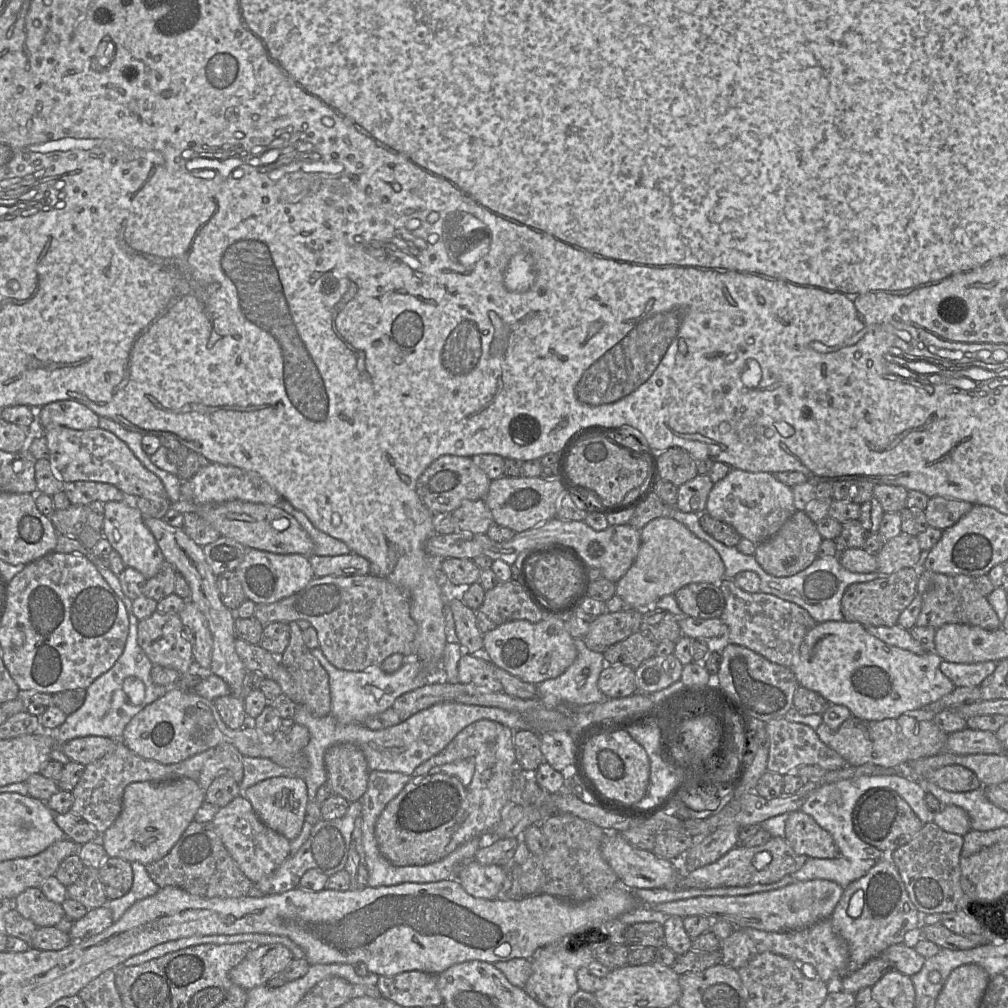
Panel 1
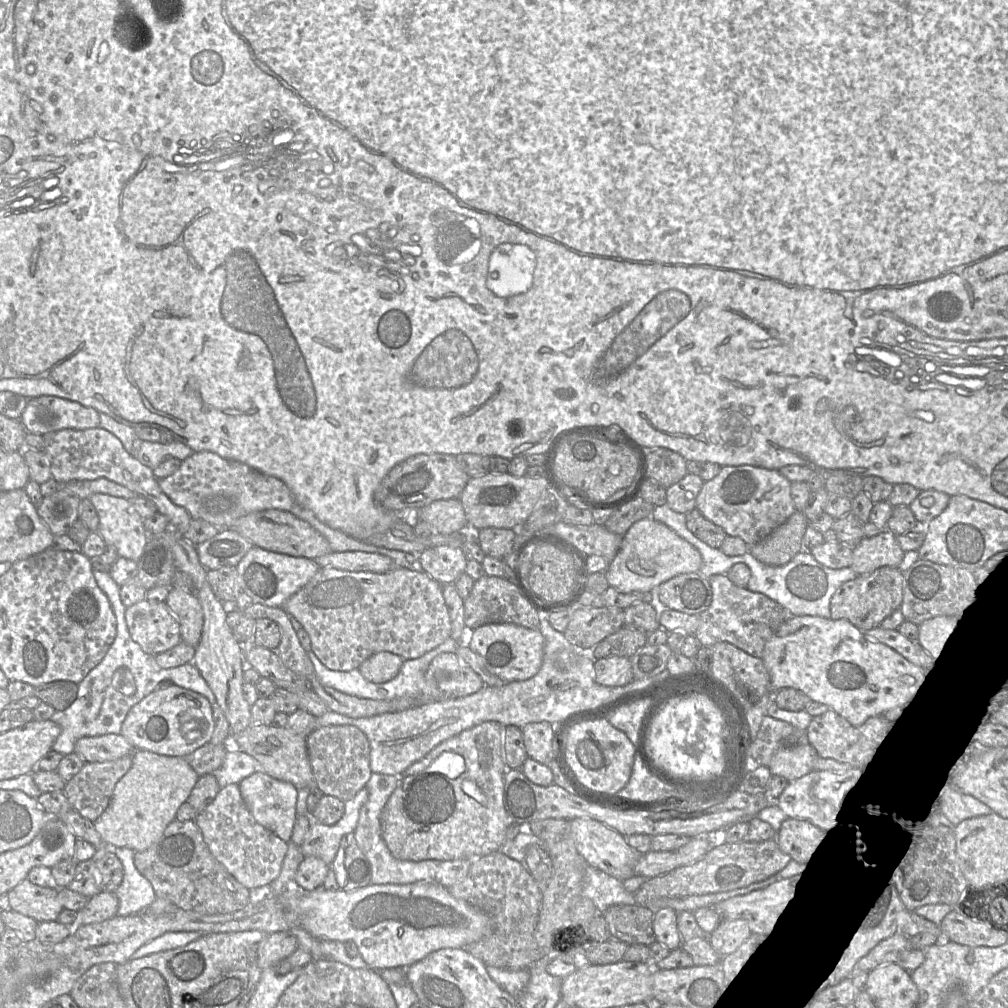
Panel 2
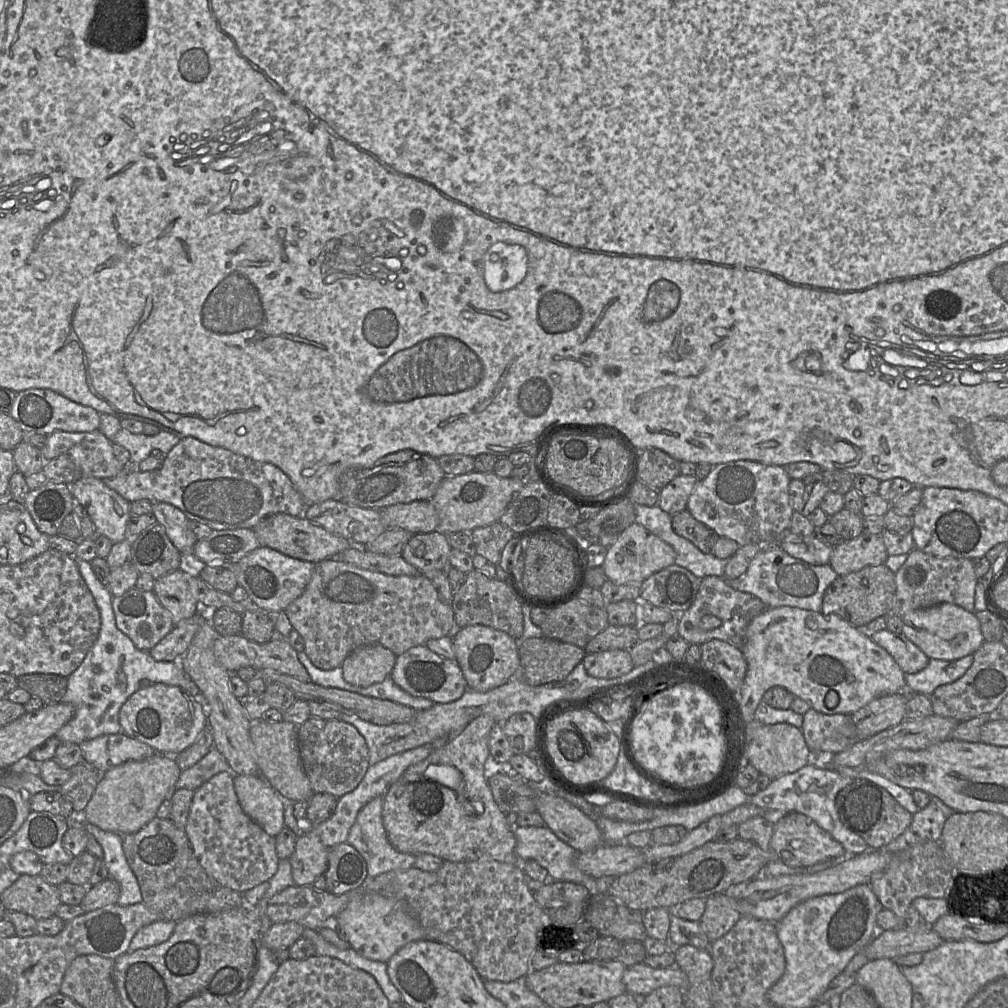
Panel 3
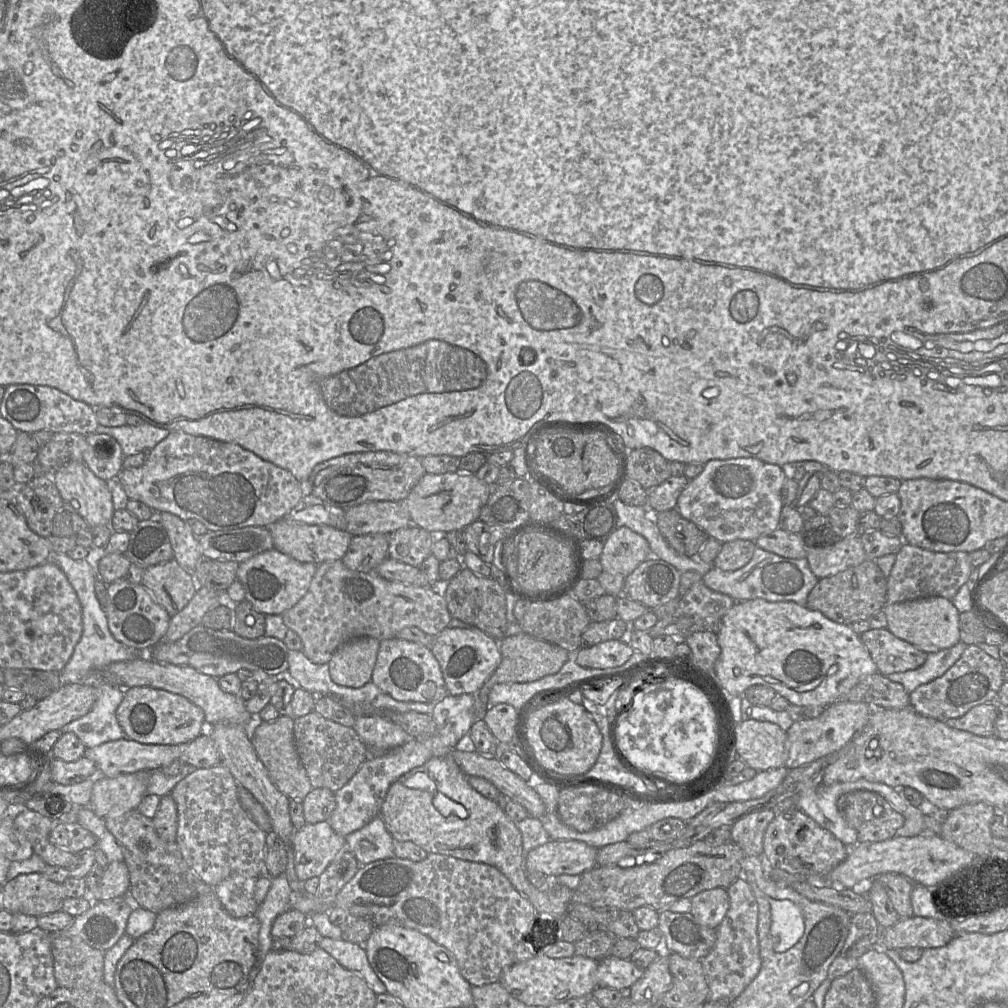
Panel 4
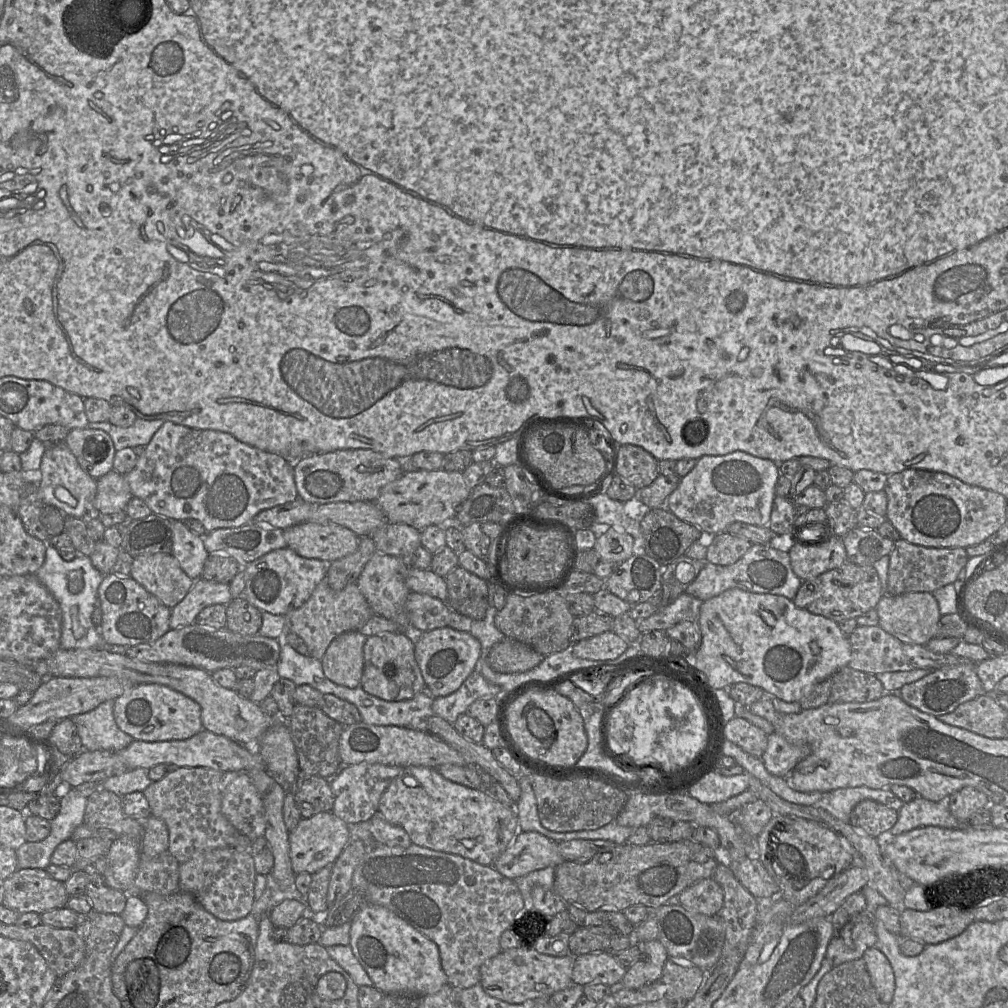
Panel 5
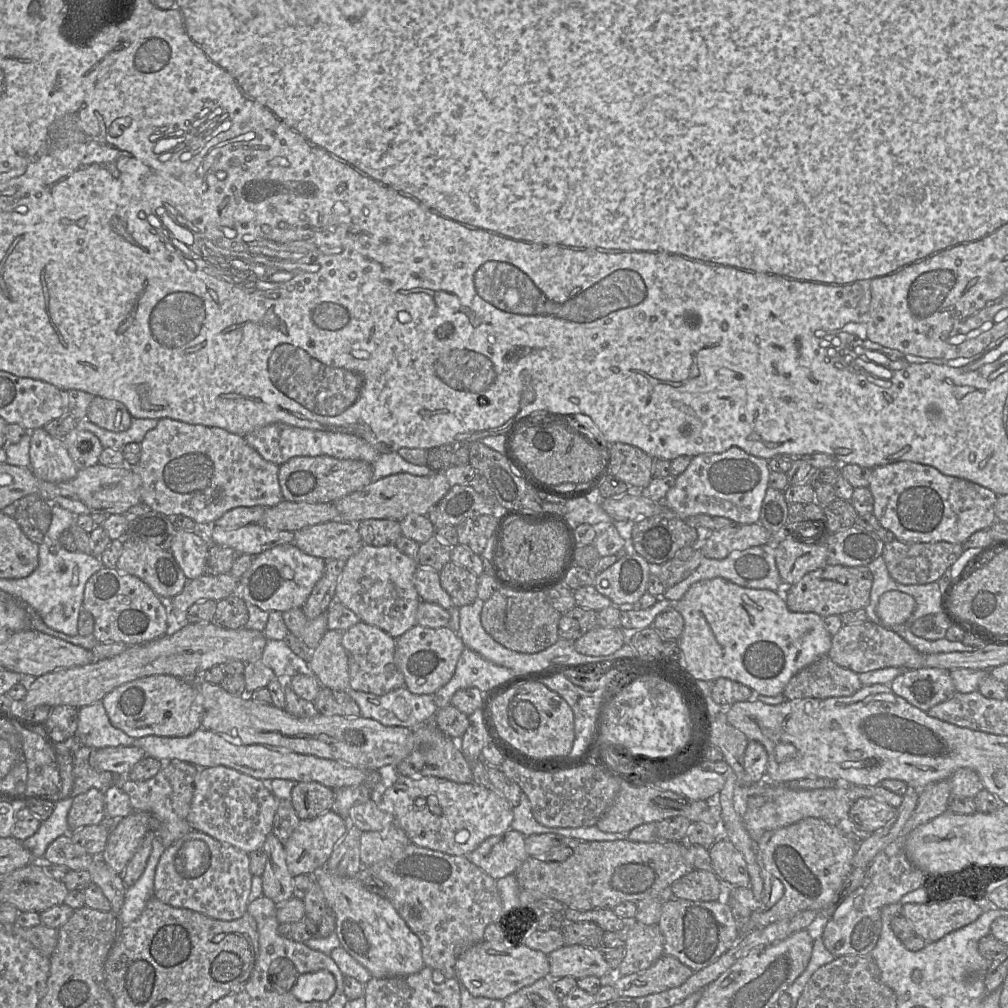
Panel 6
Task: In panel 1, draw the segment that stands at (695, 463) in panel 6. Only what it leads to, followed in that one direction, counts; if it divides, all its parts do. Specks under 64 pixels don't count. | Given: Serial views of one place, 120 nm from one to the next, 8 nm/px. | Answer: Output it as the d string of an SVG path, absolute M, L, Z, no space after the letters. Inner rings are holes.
M732 468L721 480L714 483L707 498L706 510L713 518L731 525L742 537L760 544L775 535L796 511L792 488L779 481L770 472L751 472Z

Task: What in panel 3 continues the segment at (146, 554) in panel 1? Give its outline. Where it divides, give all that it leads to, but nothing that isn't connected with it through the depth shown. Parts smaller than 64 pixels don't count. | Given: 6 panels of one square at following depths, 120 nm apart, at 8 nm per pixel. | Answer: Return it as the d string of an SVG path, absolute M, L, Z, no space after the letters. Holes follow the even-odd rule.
M86 477L70 484L75 503L82 505L96 527L96 533L117 543L129 538L127 524L130 502L109 488L102 479Z

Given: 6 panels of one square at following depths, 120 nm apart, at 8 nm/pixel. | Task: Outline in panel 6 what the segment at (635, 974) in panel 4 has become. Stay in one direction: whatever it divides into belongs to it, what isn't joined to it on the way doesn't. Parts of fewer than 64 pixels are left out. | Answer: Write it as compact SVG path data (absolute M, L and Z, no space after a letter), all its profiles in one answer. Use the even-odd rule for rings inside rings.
M564 945L547 956L550 965L548 977L551 980L563 977L576 980L589 976L601 978L611 972L599 948Z

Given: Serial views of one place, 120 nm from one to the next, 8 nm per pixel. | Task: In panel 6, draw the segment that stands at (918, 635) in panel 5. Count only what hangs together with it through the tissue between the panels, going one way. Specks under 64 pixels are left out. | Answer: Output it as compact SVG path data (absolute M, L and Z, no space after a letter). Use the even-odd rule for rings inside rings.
M884 592L878 601L877 614L884 627L893 627L907 622L916 608L915 599L904 592Z

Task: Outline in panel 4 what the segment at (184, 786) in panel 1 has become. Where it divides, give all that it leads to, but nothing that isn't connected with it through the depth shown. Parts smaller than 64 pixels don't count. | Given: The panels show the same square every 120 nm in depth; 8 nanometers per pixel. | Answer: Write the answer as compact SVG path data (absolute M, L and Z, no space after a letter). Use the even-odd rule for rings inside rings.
M138 771L114 777L97 776L90 807L101 818L137 810L147 794L149 775L149 771Z

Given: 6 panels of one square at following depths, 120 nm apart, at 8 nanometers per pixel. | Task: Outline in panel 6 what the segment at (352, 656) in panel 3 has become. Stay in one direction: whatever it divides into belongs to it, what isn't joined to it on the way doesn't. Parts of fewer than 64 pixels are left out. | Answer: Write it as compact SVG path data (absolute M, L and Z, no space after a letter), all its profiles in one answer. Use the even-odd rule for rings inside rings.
M328 629L319 645L312 650L308 662L321 686L336 691L350 688L348 658L342 645L343 632Z

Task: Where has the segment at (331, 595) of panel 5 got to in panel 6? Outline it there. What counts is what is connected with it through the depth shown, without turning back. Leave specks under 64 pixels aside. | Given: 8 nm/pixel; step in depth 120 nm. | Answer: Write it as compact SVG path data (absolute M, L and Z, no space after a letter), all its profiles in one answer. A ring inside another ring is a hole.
M302 608L290 609L282 614L290 633L300 638L311 650L315 649L328 631L327 613L308 619Z

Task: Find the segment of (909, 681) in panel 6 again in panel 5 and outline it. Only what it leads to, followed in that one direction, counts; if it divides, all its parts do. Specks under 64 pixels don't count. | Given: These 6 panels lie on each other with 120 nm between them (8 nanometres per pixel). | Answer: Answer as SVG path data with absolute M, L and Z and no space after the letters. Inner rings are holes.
M967 662L932 670L923 678L904 685L899 690L899 695L909 705L935 717L951 713L964 702L984 694L976 666L977 663Z

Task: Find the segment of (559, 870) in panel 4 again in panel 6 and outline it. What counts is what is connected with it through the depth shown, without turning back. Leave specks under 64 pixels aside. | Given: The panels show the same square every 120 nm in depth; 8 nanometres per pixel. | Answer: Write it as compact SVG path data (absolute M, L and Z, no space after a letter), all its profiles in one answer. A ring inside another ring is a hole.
M509 829L501 835L489 837L464 857L493 879L504 878L514 874L530 857L525 848L525 837Z

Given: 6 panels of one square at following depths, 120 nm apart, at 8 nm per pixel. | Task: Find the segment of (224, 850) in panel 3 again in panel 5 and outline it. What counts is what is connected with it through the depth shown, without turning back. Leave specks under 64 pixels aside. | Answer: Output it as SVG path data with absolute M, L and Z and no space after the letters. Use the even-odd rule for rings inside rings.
M178 767L143 791L151 815L166 823L168 851L180 864L190 860L195 853L216 848L234 848L252 855L253 841L235 828L222 812L223 775L223 771L209 767Z

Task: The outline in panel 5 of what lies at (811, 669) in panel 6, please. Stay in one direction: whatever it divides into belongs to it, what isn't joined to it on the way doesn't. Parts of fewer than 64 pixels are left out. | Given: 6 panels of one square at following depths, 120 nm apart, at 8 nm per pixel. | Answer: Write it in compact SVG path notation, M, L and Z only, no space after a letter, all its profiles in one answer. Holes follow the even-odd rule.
M842 667L817 682L800 701L802 709L817 708L840 702L869 702L890 693L872 673Z

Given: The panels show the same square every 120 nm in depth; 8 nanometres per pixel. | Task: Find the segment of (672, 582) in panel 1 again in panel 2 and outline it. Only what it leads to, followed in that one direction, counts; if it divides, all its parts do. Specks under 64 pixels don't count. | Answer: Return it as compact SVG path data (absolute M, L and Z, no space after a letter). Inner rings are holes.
M644 518L635 522L621 539L621 545L615 558L606 571L609 585L620 592L651 591L659 584L683 573L698 572L702 564L700 552L687 540L679 536L665 524L652 518Z

